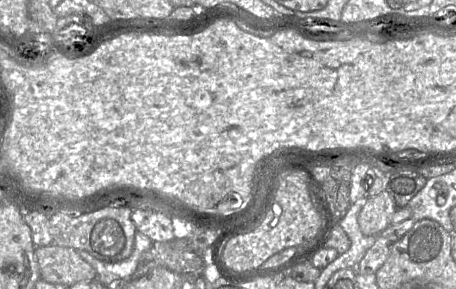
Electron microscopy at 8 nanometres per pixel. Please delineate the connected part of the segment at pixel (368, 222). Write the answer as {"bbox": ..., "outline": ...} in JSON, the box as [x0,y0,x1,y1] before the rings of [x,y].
{"bbox":[358,190,397,236],"outline":[[[383,190],[378,195],[367,198],[358,215],[358,224],[361,232],[365,236],[378,236],[391,224],[391,217],[396,210],[397,206],[394,199],[387,190]]]}

